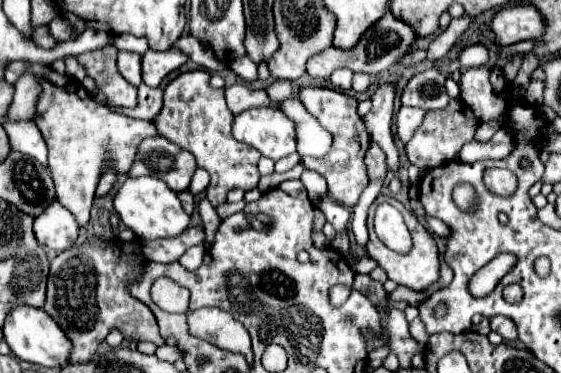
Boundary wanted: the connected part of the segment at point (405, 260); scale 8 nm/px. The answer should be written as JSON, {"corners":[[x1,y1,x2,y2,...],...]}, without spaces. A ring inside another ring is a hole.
{"corners":[[383,194,377,196,377,200,373,202,373,206,371,206,371,210,369,210,367,226,369,226,367,252,369,252,369,256,375,258,377,264,387,272,389,280,393,280,393,282,397,282,397,284,403,284,403,286,407,286,407,288,411,288,411,290,425,290,425,288,429,288,431,284,435,284,435,282,439,280,439,250,437,250,437,244,435,244,431,232,429,232,429,230,415,218,415,214,409,212,401,202,397,202,395,198,383,196],[383,202,391,202,391,206,395,206,395,208,403,214,405,224,407,224,407,228,409,228,409,232,411,232,411,236,413,236,413,250,411,250,407,256,399,256,399,254,395,254,393,250,389,250,389,248,377,238,377,234,375,234,375,230,373,230,373,214,375,214,375,208,377,208,379,204,383,204]]}

